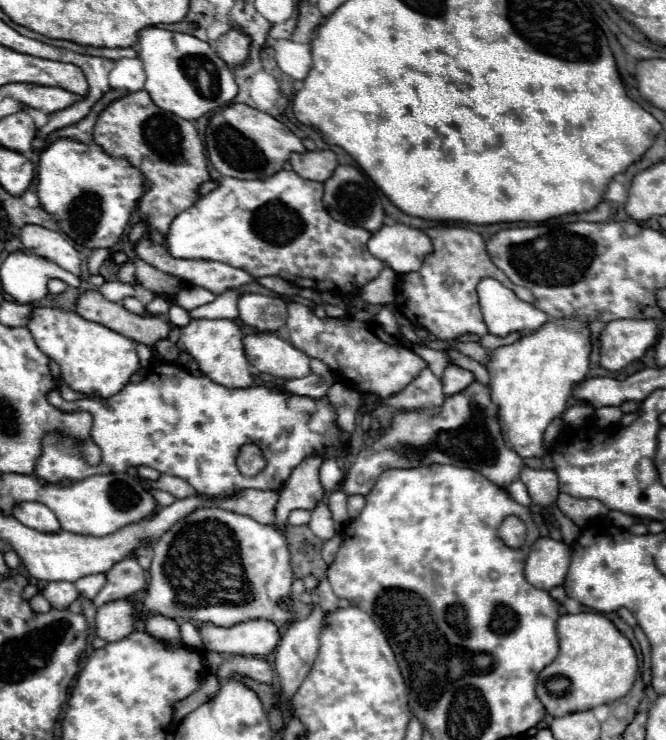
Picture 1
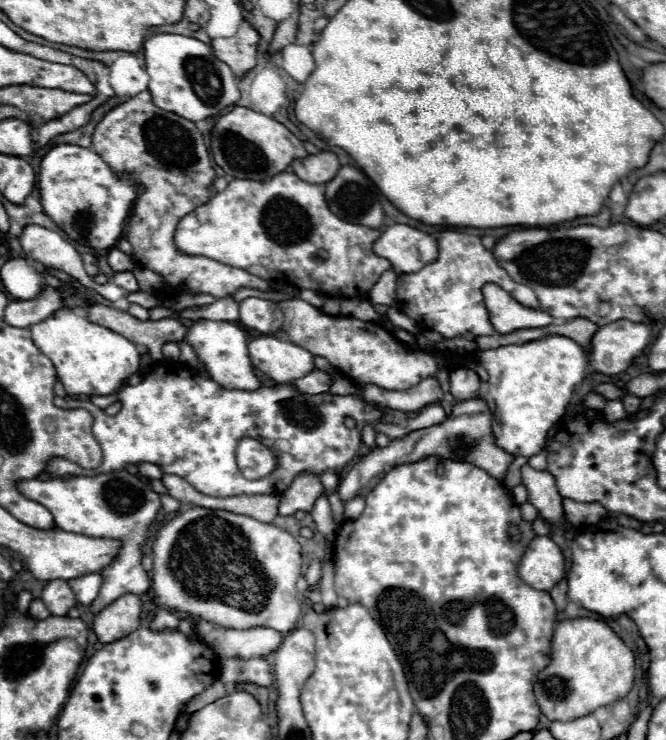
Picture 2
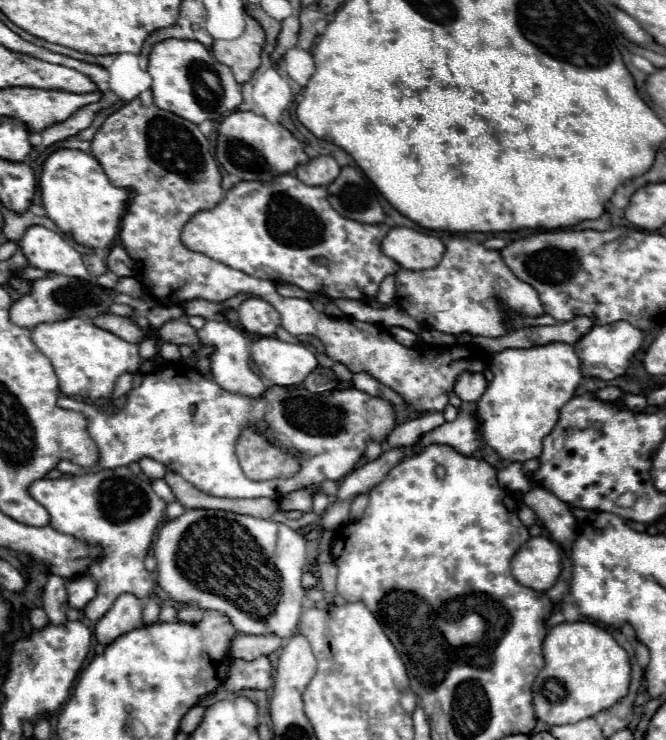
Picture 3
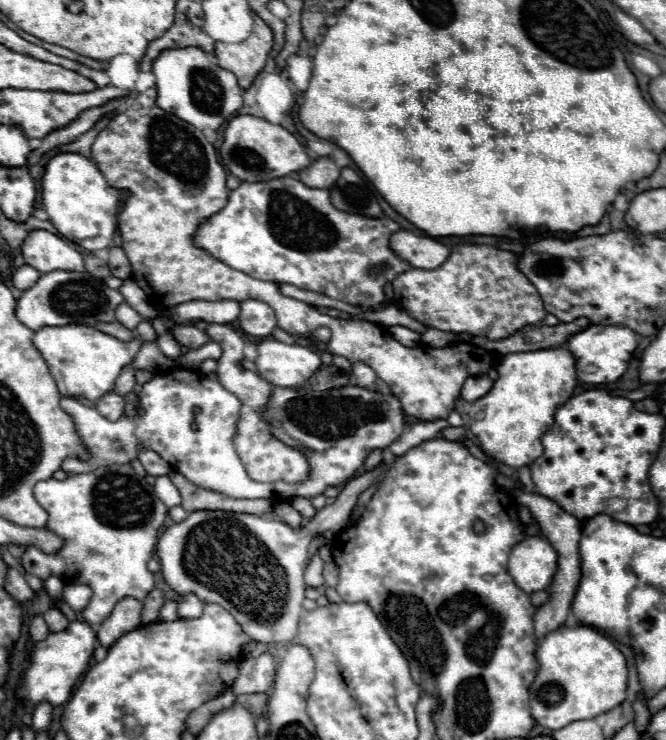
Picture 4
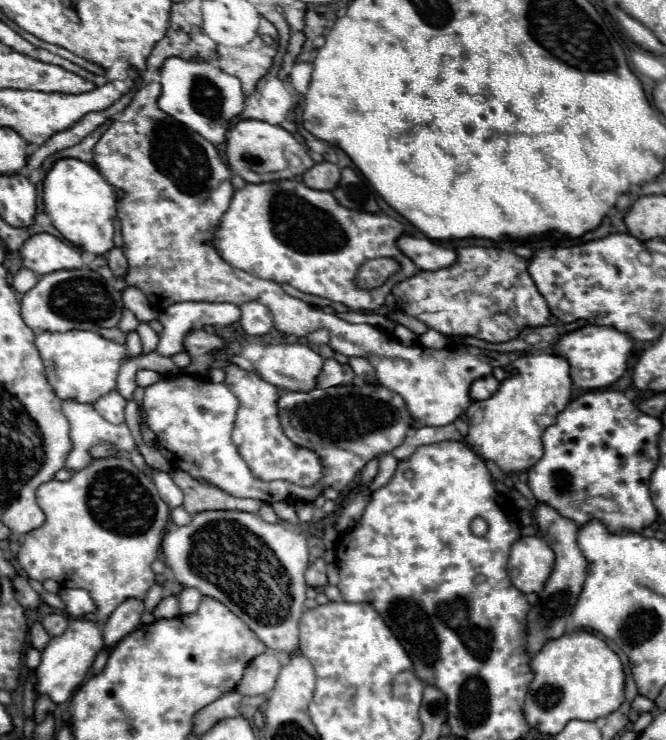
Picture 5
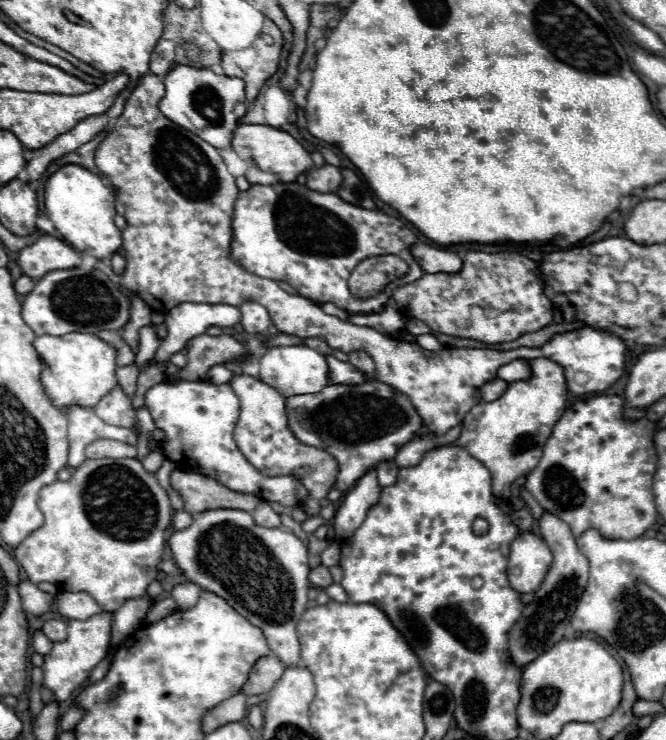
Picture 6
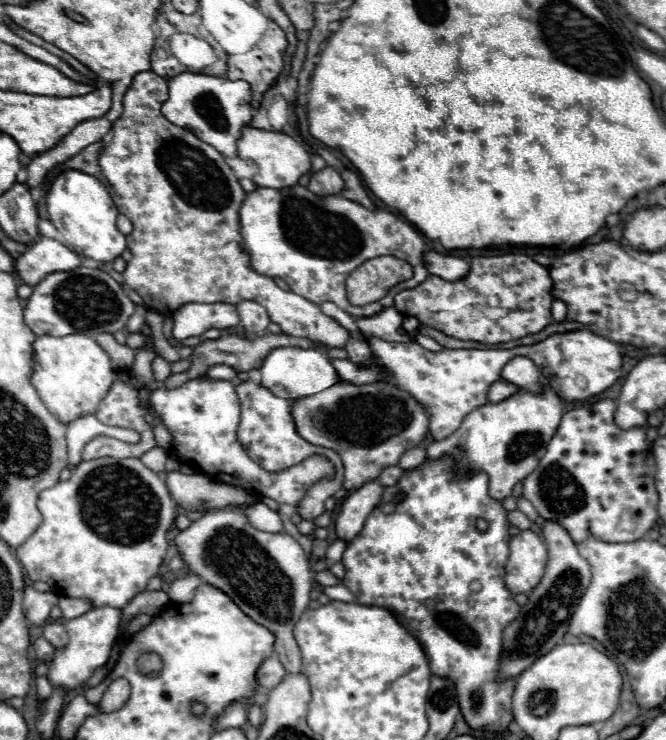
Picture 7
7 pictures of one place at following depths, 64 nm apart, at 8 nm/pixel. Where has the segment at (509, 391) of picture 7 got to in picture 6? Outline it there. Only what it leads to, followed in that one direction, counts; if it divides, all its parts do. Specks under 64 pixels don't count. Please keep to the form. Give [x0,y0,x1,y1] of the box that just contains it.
[482,378,508,402]

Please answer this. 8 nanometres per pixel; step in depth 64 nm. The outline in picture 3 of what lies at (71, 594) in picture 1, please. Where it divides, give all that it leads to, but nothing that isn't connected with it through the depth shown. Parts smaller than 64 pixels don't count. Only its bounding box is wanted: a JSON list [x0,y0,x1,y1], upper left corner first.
[44,574,66,626]

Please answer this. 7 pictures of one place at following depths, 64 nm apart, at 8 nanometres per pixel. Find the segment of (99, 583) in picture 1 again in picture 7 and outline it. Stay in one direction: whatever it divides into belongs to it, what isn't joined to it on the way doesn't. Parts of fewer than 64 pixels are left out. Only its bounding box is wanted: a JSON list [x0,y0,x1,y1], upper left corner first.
[58,596,92,620]

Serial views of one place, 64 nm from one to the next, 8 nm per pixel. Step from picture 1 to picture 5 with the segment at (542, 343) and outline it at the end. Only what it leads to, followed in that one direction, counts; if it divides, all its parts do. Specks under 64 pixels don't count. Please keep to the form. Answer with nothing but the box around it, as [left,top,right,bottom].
[466,354,572,474]

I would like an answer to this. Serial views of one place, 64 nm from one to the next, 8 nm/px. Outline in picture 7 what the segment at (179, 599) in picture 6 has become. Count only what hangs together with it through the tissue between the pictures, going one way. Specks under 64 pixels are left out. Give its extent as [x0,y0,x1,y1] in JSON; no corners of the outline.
[168,574,202,602]

